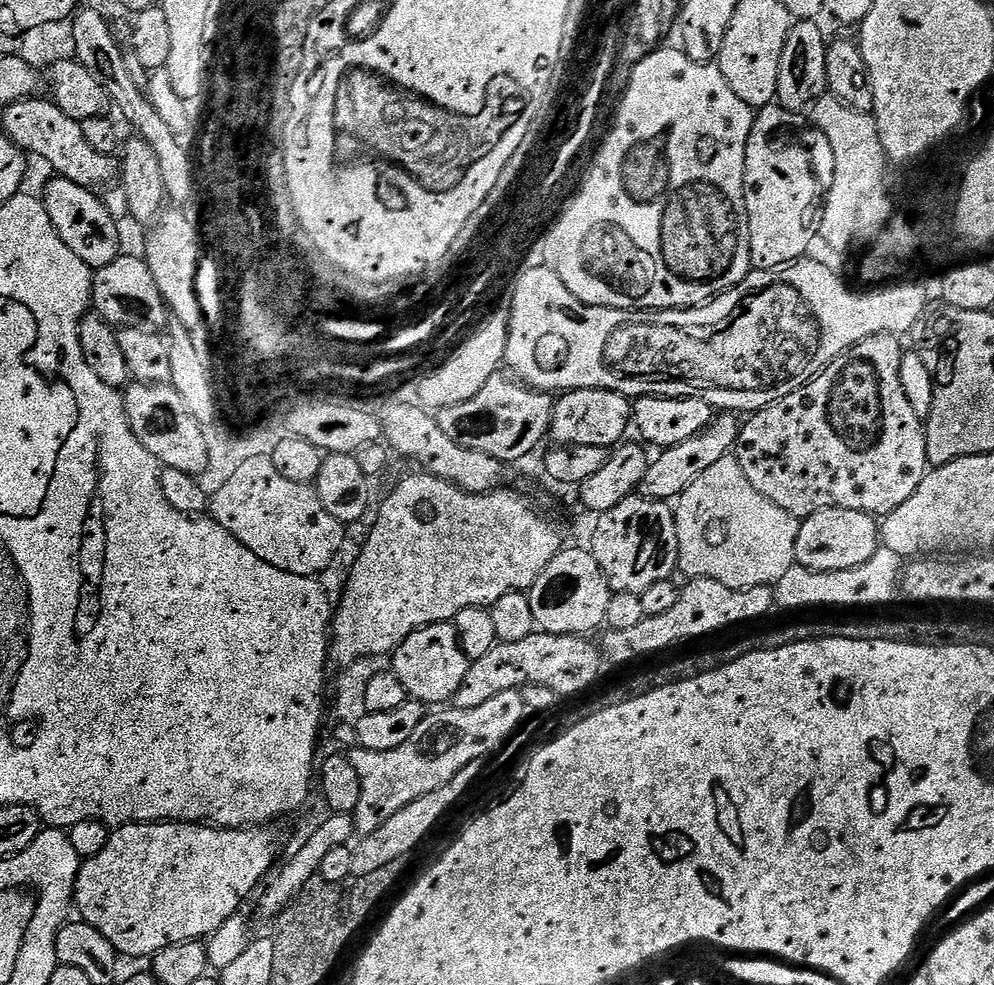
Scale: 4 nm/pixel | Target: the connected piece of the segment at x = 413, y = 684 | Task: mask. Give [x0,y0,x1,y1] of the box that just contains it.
[390,622,469,706]

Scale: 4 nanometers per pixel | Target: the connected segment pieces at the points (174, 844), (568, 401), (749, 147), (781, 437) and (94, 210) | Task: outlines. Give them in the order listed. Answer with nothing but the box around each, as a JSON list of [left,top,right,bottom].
[[74,822,280,958],[551,388,633,449],[744,102,822,270],[734,335,930,518],[42,178,121,268]]

